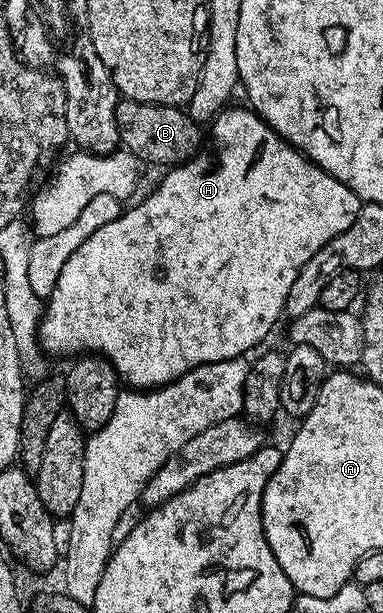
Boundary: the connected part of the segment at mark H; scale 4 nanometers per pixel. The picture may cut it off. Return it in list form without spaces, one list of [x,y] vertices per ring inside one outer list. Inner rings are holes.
[[[225,107],[212,118],[210,128],[212,128],[212,145],[216,149],[212,149],[209,153],[205,151],[197,152],[195,157],[184,162],[183,165],[174,165],[167,170],[168,173],[160,181],[160,186],[149,195],[145,201],[137,203],[133,209],[125,208],[118,219],[114,219],[114,223],[106,223],[106,227],[102,227],[99,231],[94,231],[94,235],[90,235],[90,239],[86,239],[86,243],[82,243],[82,247],[78,247],[78,251],[74,251],[74,255],[70,255],[70,259],[66,259],[66,267],[62,267],[62,275],[58,275],[58,283],[54,283],[54,291],[46,299],[46,304],[42,309],[40,318],[40,327],[38,330],[38,340],[40,348],[45,354],[53,353],[56,357],[64,357],[67,353],[71,355],[84,355],[89,351],[95,351],[99,356],[106,358],[116,371],[116,376],[120,378],[125,386],[131,387],[136,391],[151,391],[159,389],[160,386],[168,384],[169,381],[176,381],[182,375],[186,375],[190,371],[194,371],[203,365],[210,363],[218,363],[226,359],[234,359],[235,357],[243,357],[255,345],[260,345],[272,333],[272,328],[279,323],[280,317],[285,316],[284,304],[286,303],[286,295],[290,295],[290,286],[294,283],[294,279],[298,279],[298,271],[302,271],[302,267],[310,260],[320,248],[323,247],[330,239],[334,239],[338,235],[342,235],[342,231],[346,231],[350,227],[350,223],[354,223],[354,219],[358,215],[362,204],[360,197],[354,195],[354,191],[350,191],[350,187],[346,187],[338,179],[334,179],[324,169],[320,169],[310,158],[304,156],[299,149],[296,149],[290,142],[284,141],[278,136],[265,121],[257,113],[252,112],[251,108],[232,109],[233,107]]]

